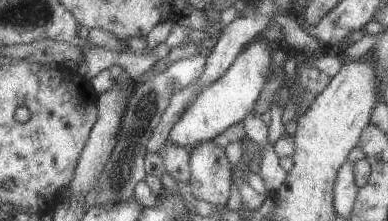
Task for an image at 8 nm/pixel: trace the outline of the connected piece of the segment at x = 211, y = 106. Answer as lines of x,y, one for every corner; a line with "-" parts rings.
256,37
242,49
229,70
226,70
220,79
206,86
196,96
196,99
186,106
177,124
174,124
174,127
168,132
167,141
189,149
202,142
213,141
226,128
244,121
244,118
254,108
254,103
267,83
268,79
265,78
265,75
271,60
268,52
272,46
274,47
265,39

